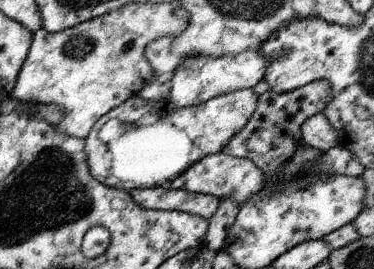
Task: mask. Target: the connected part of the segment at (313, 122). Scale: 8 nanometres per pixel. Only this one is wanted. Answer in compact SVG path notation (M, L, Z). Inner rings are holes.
M324 113L309 117L301 125L301 136L304 146L314 147L323 152L338 145L339 141L338 132Z

